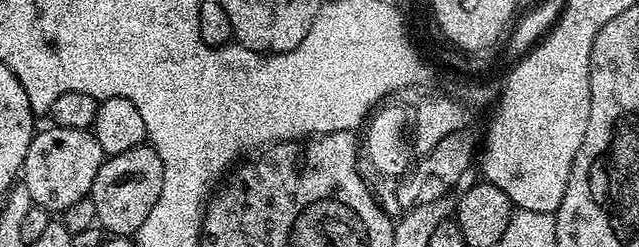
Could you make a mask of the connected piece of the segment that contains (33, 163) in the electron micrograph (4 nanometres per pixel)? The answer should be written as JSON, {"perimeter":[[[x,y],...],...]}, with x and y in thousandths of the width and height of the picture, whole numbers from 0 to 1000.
{"perimeter":[[[88,510],[56,530],[45,575],[33,700],[33,745],[42,773],[47,822],[67,842],[75,866],[97,866],[114,818],[127,818],[142,789],[146,721],[161,668],[163,628],[147,530],[138,522],[102,522]]]}

